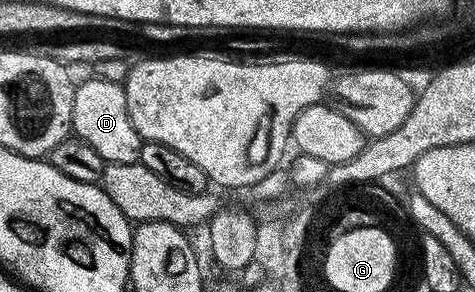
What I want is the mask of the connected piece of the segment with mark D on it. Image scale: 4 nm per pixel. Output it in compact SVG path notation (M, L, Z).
M88 77L88 82L79 82L73 96L71 129L74 137L93 148L106 163L133 164L139 160L144 139L129 120L129 108L123 86L117 82Z

